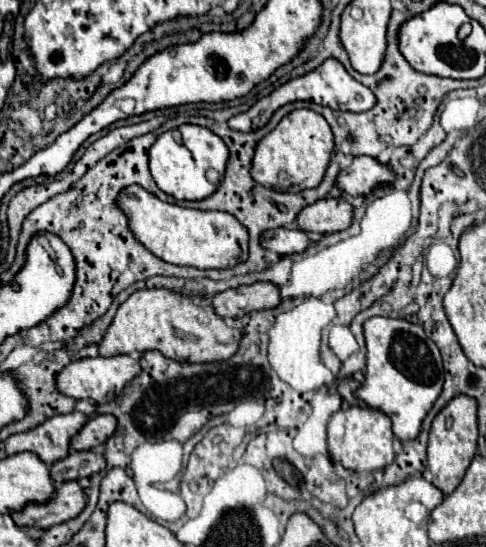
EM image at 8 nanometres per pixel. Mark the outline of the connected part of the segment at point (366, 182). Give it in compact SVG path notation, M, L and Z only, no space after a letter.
M358 156L352 160L352 166L340 172L338 188L350 196L366 196L378 186L392 184L396 174L390 166L380 164L376 158Z

